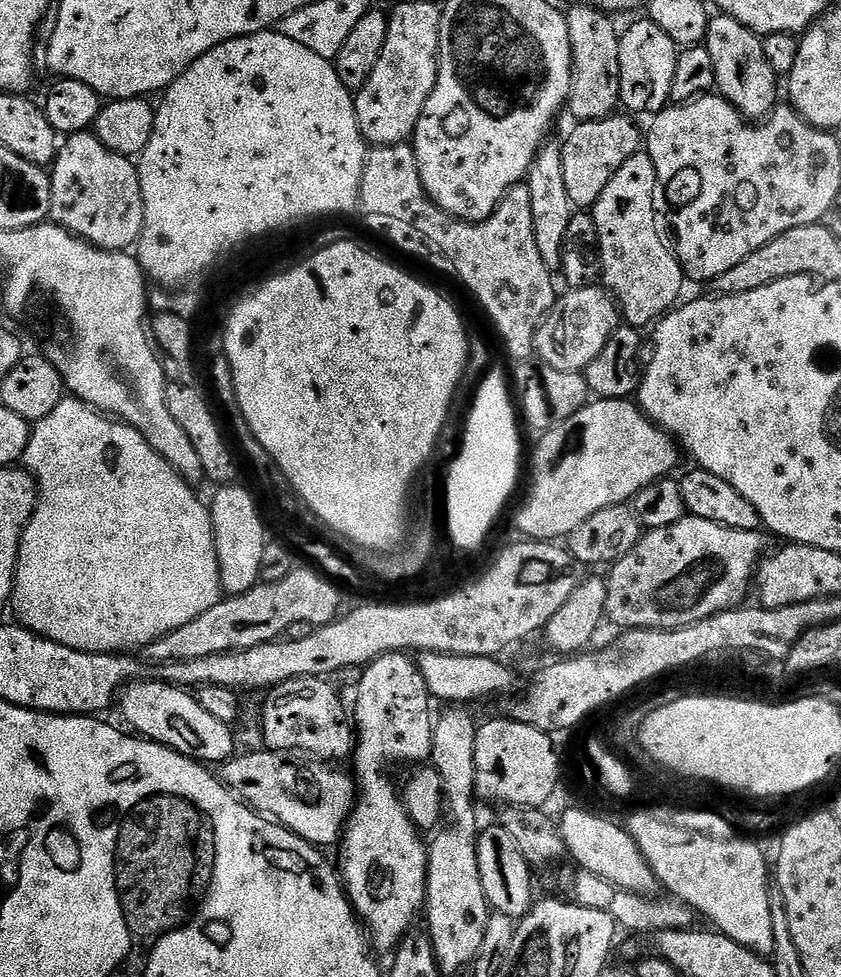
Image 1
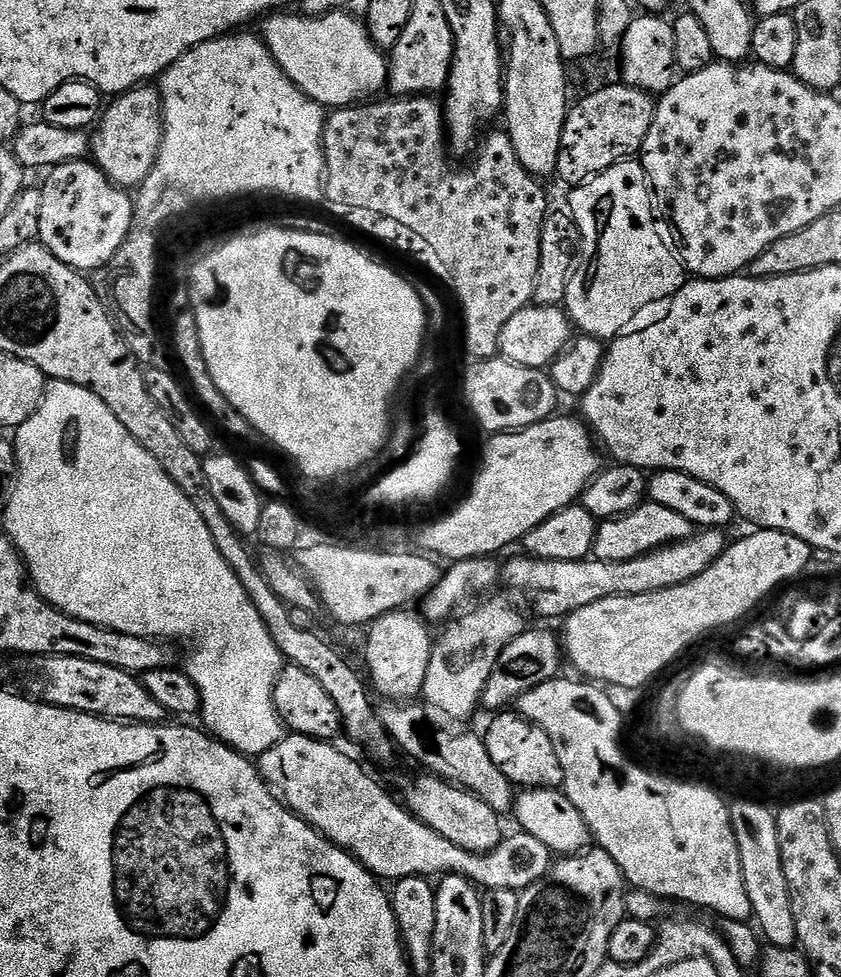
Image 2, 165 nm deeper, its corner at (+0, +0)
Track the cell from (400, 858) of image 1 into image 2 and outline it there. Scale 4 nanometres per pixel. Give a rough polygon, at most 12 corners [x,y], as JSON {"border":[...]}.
{"border":[[412,610],[373,620],[368,659],[381,697],[423,693],[434,636]]}

